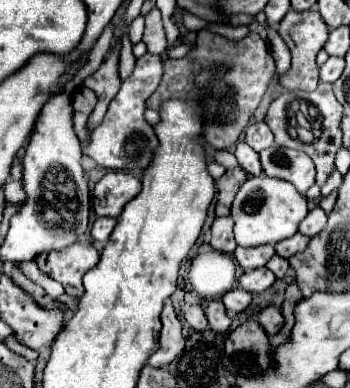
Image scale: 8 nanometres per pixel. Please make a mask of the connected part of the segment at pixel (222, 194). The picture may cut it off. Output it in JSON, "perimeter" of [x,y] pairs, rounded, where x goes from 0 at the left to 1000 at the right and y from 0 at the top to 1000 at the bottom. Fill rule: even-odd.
{"perimeter":[[[671,428],[671,433],[654,433],[620,469],[614,469],[614,485],[620,485],[620,526],[614,526],[614,552],[620,557],[654,557],[654,536],[660,536],[660,521],[683,490],[683,479],[706,464],[694,433]]]}

